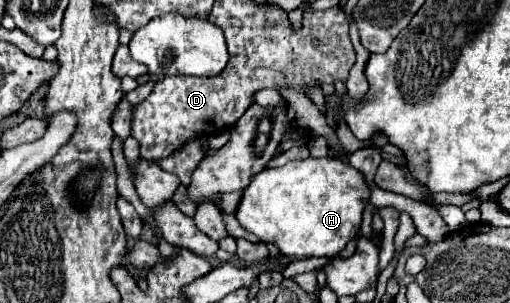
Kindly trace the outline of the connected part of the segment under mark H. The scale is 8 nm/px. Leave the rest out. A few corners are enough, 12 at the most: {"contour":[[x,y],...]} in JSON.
{"contour":[[340,159],[264,169],[236,219],[286,257],[336,257],[370,187]]}

